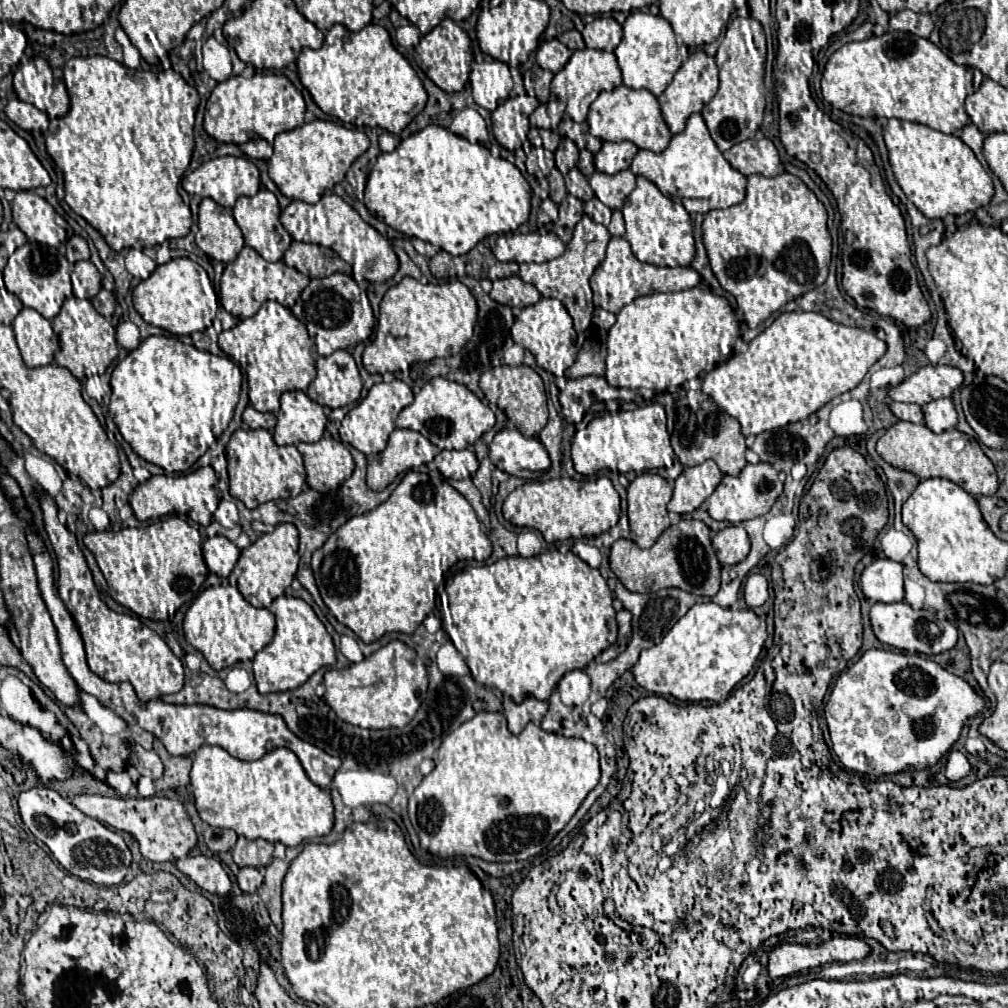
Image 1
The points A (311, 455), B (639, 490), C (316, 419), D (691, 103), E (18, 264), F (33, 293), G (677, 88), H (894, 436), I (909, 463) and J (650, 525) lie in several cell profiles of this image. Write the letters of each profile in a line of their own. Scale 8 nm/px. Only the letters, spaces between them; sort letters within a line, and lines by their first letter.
A
B J
C
D G
E F
H I

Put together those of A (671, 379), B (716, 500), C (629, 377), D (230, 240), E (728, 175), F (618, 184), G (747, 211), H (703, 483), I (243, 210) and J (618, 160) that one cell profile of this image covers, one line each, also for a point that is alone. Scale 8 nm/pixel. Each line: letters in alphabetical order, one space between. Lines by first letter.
A C
B
D
E
F
G
H
I
J

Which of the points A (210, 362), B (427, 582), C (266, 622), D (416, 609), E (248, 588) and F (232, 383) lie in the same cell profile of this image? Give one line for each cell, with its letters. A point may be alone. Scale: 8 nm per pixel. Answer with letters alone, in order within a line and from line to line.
A F
B D
C
E

